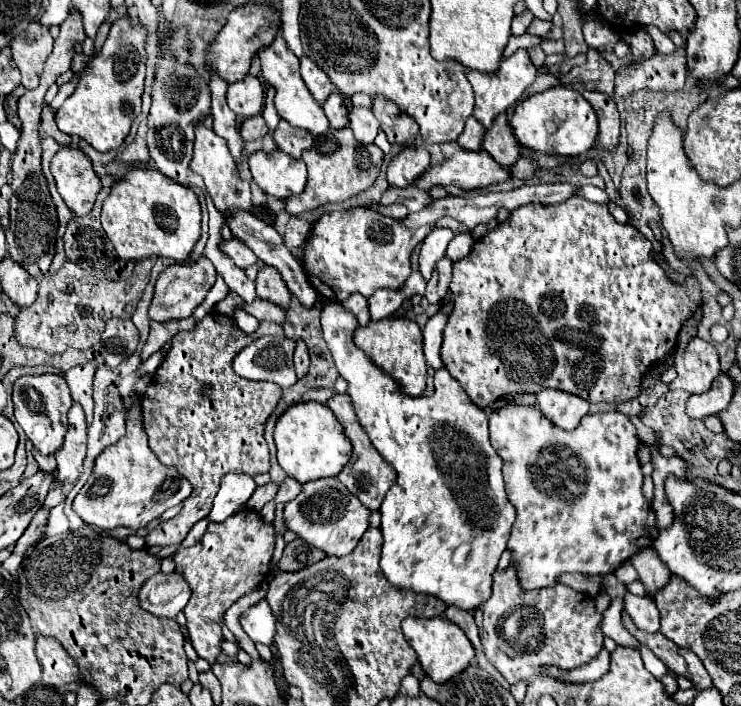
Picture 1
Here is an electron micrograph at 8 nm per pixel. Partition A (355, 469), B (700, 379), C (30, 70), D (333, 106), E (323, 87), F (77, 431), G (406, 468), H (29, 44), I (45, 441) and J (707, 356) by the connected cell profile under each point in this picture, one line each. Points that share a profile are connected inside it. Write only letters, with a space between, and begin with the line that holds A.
A
B J
C H
D
E
F
G
I

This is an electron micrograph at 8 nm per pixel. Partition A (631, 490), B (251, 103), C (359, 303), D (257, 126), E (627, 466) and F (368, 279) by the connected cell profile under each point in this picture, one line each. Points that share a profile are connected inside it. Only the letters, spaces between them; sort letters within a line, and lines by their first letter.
A E
B
C
D
F

